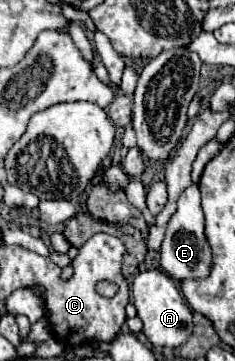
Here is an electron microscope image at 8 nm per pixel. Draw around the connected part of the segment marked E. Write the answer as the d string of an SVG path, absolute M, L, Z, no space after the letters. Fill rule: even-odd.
M194 183L182 191L182 195L178 199L178 209L168 221L166 235L164 235L164 241L160 247L160 263L162 263L162 269L176 281L202 279L210 273L212 255L210 255L208 241L204 237L202 197L200 197L200 187Z

